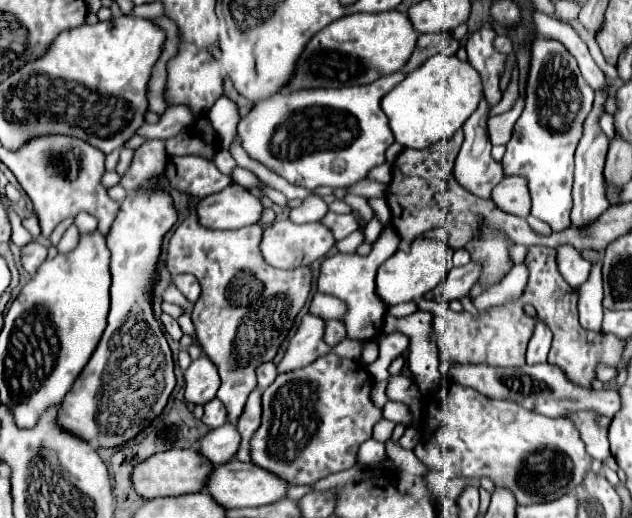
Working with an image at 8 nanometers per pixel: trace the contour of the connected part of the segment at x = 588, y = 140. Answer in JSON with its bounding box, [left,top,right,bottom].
[572,91,610,229]

